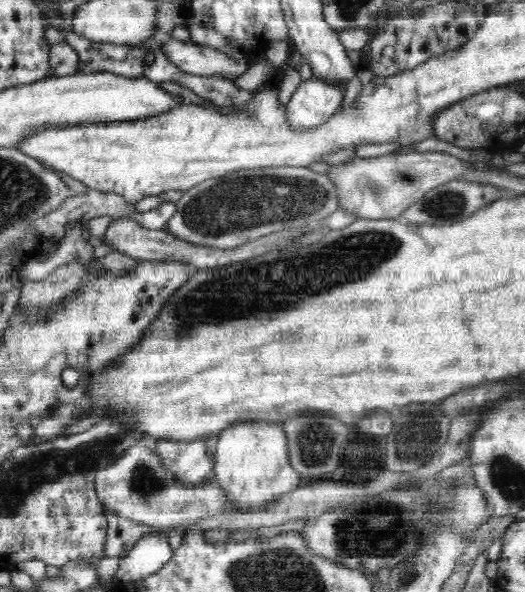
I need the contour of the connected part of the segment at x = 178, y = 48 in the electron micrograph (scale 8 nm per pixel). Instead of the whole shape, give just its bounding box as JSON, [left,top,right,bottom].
[163,39,250,77]

